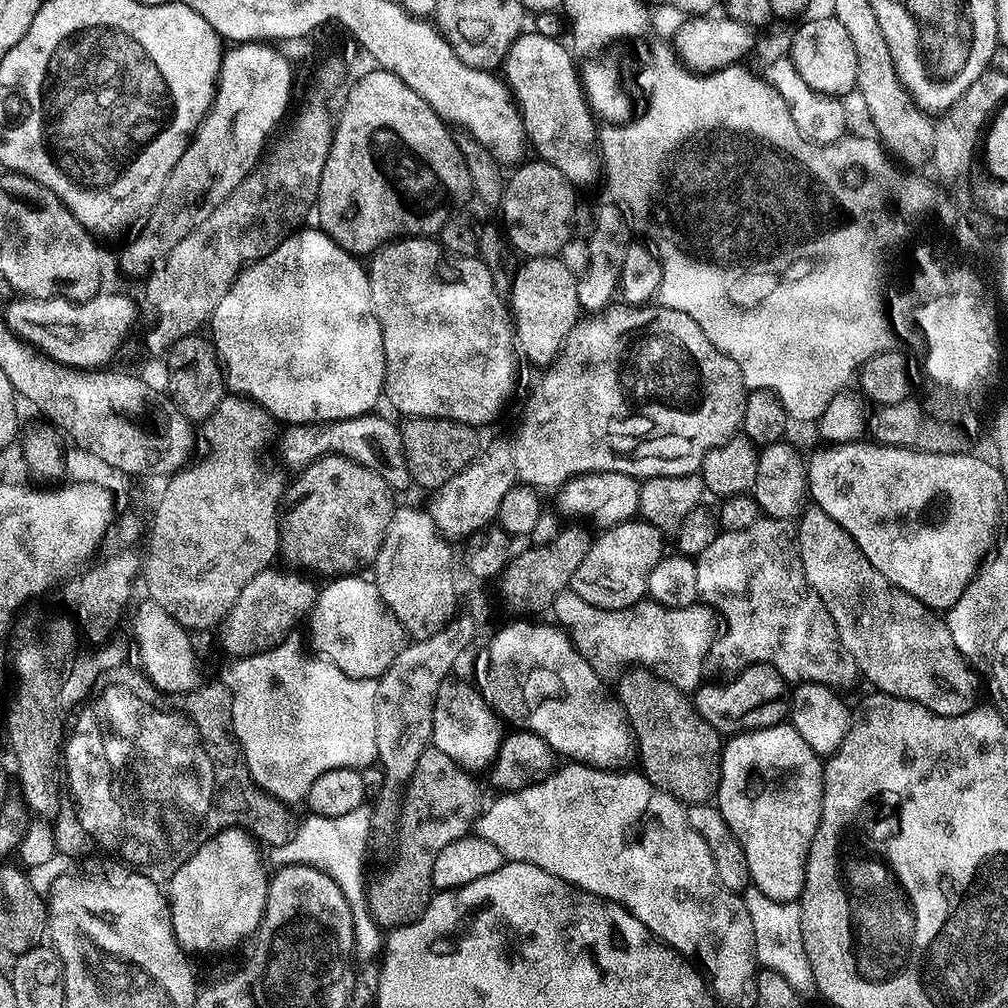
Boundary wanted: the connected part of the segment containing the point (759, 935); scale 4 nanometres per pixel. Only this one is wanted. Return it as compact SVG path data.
M751 884L742 893L744 905L750 914L751 926L754 927L755 952L757 963L763 968L774 970L782 974L791 988L801 997L815 995L816 983L810 967L810 960L806 955L806 948L802 943L801 908L793 901L778 901L767 898L762 890Z

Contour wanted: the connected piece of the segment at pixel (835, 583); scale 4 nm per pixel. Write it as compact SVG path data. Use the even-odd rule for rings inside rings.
M815 506L805 507L795 521L794 535L796 538L796 551L800 553L800 561L802 562L802 570L806 574L806 582L810 582L810 586L816 591L818 598L822 598L830 618L834 618L834 626L838 630L838 638L845 650L854 658L859 675L863 679L865 676L873 684L871 687L875 691L884 692L887 696L906 698L910 702L918 702L918 706L926 706L926 710L934 710L934 714L942 714L943 716L966 714L972 708L977 707L979 700L976 699L980 696L980 684L976 681L975 670L972 669L975 667L960 653L956 640L950 638L947 619L937 609L926 607L922 602L918 602L918 598L906 594L906 590L902 590L898 586L894 586L886 578L882 578L882 574L878 574L878 570L874 570L874 566L870 566L866 554L862 554L862 550L858 550L854 538L850 538L850 534L846 534L846 530L842 530L842 526L838 526L838 522L834 522L834 518L830 518L830 514L826 514L826 510Z

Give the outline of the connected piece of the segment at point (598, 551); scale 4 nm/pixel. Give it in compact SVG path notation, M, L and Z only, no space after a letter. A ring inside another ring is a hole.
M643 518L622 521L605 527L603 531L601 536L593 539L582 566L574 570L570 588L578 594L578 598L586 598L590 606L598 606L602 610L623 610L639 604L648 596L650 574L666 555L666 536Z

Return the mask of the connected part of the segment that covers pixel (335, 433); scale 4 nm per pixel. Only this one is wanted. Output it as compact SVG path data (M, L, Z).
M369 414L358 418L335 420L330 424L295 424L283 429L278 446L286 456L289 469L303 470L324 456L345 456L378 474L397 493L413 487L410 466L406 462L406 450L397 425L392 425L384 416Z

